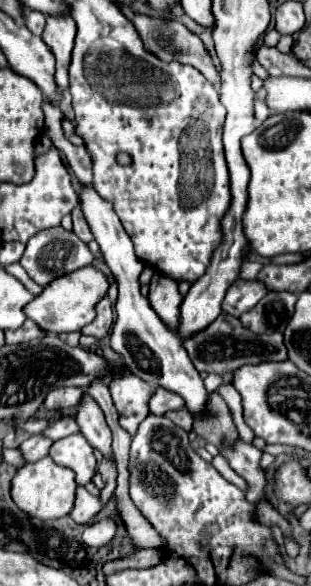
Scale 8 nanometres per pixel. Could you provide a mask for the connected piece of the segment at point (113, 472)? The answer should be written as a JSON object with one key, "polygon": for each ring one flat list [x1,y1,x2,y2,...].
{"polygon":[[103,458,103,462,97,466,97,472,101,474,103,482,105,482,105,488,101,490,101,502,107,502,111,496,113,496,113,490,115,490,115,480,117,480,117,464,115,464,115,458]]}

